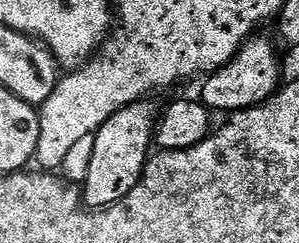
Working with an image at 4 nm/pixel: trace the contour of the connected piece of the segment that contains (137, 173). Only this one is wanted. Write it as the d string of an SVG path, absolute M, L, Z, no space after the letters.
M147 98L124 106L119 112L112 114L112 118L108 118L108 122L104 122L104 126L100 126L100 130L94 133L92 143L89 145L90 161L86 164L86 177L83 178L82 184L80 183L80 195L87 209L101 210L111 208L114 204L121 204L123 198L130 195L136 182L140 182L142 171L146 168L146 161L152 155L150 144L152 148L160 119L160 108L157 108L154 102L153 99Z

